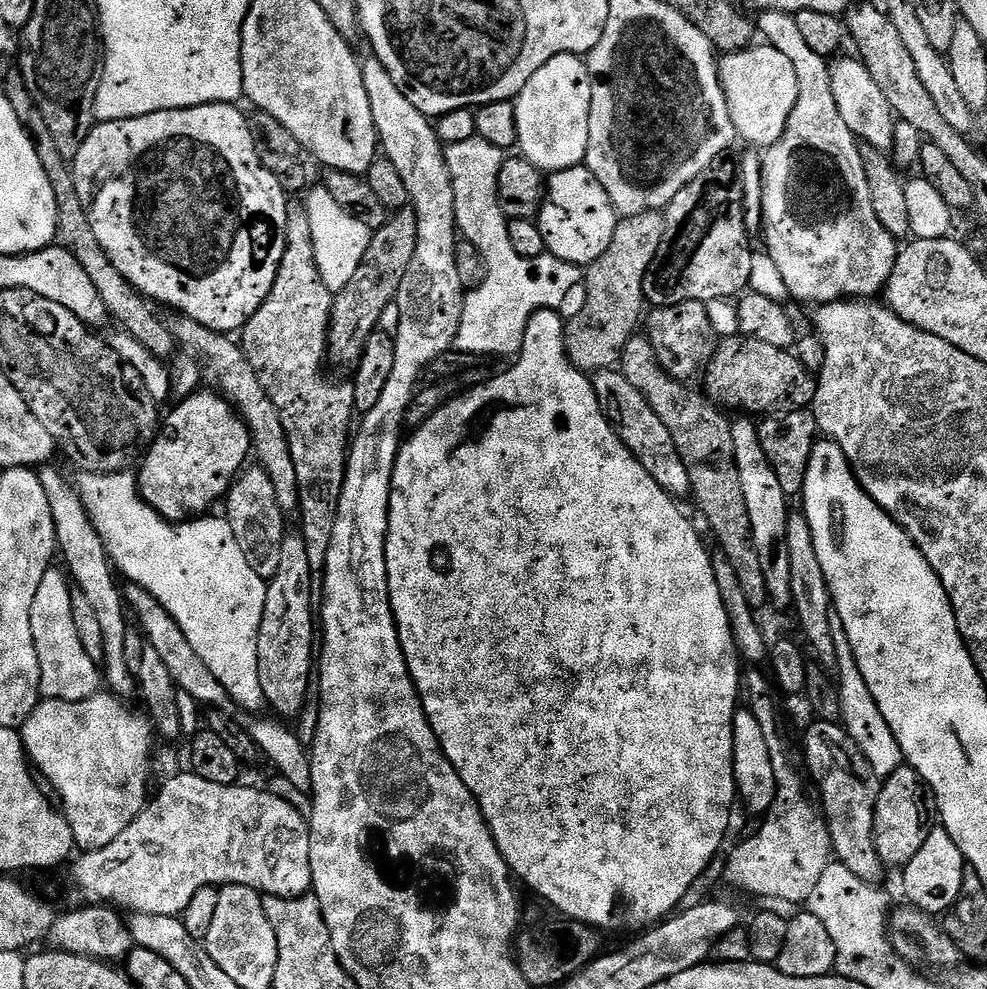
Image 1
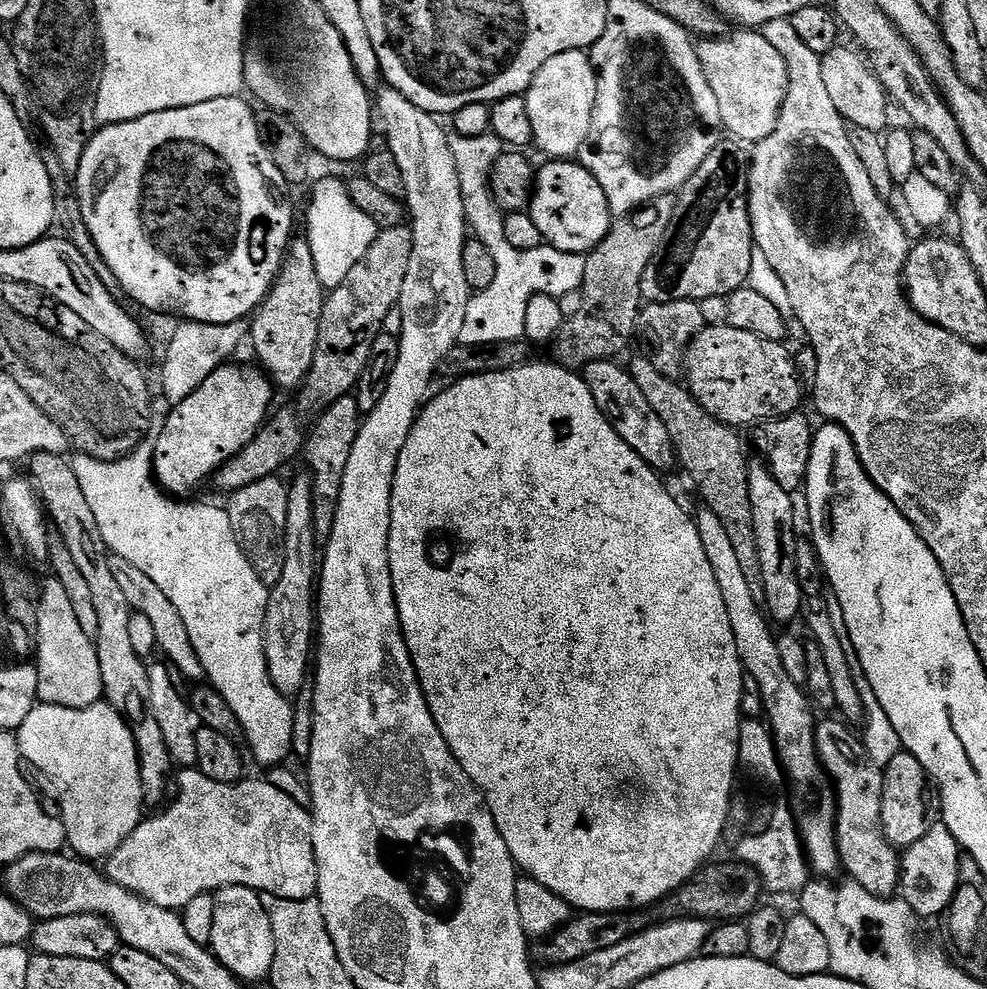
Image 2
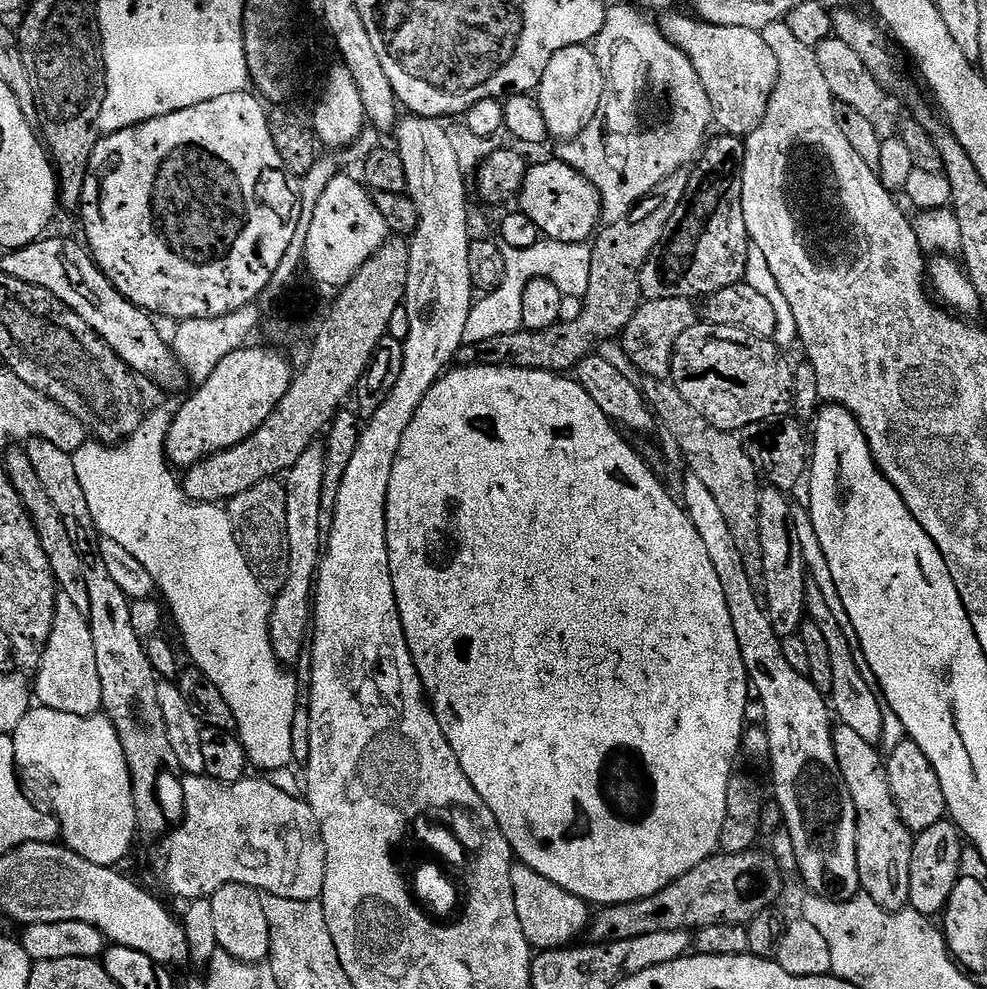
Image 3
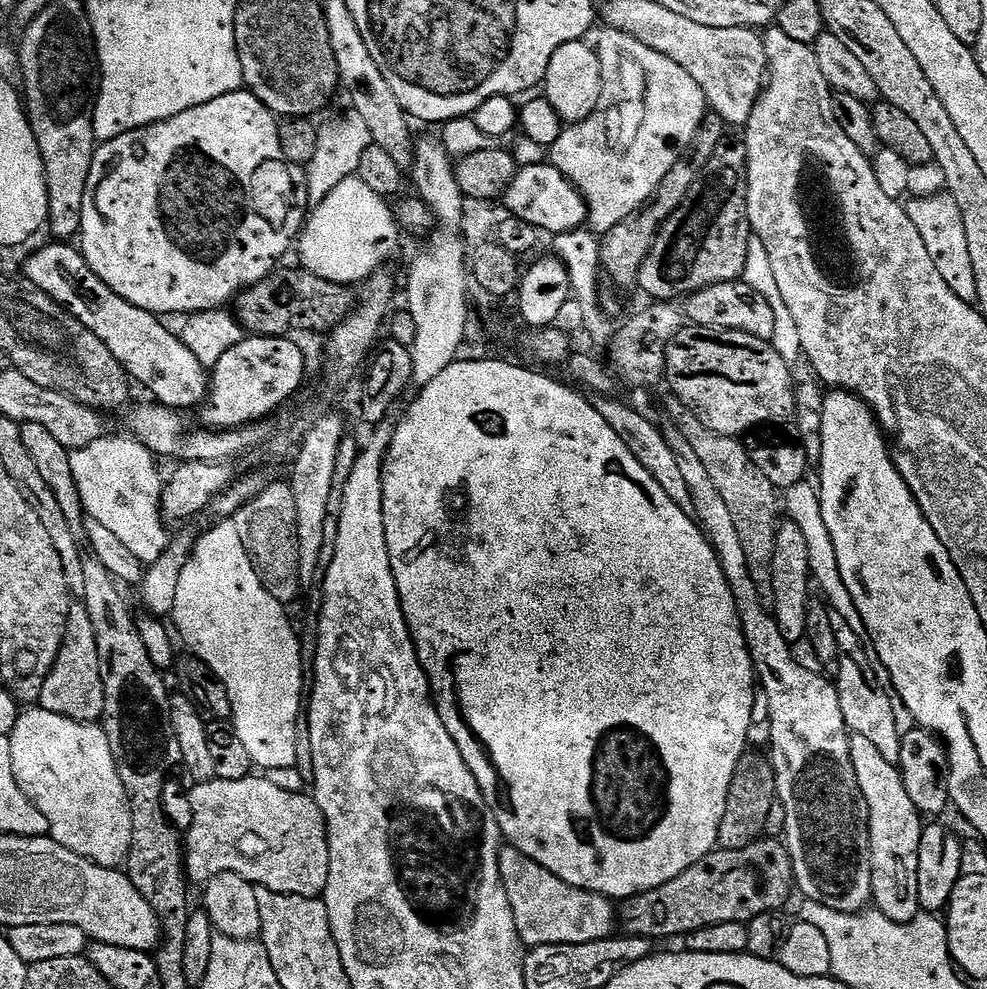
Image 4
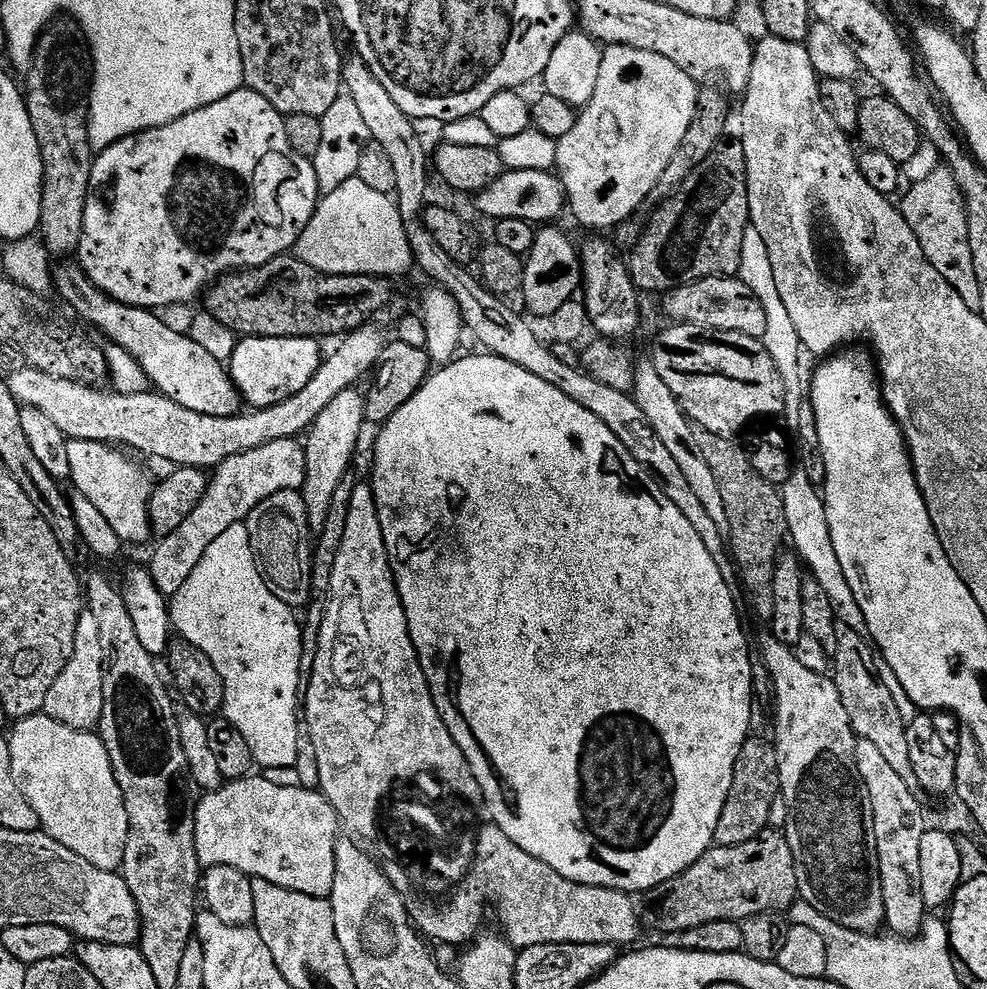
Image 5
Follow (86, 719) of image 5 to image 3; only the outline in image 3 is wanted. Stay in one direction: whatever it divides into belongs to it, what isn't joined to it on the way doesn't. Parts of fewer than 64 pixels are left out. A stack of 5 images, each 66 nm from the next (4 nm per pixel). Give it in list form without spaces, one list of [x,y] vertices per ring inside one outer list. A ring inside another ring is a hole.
[[[63,594],[57,595],[56,609],[54,610],[54,626],[50,630],[50,638],[44,647],[44,653],[40,659],[40,669],[35,672],[34,680],[36,680],[36,688],[34,684],[34,696],[38,699],[39,707],[49,708],[50,710],[58,710],[62,714],[78,714],[79,716],[94,716],[103,709],[104,703],[102,702],[102,678],[98,678],[98,658],[94,658],[94,634],[92,627],[88,624],[88,618],[82,614],[82,610],[78,610],[78,606],[74,606],[74,601],[66,598]]]

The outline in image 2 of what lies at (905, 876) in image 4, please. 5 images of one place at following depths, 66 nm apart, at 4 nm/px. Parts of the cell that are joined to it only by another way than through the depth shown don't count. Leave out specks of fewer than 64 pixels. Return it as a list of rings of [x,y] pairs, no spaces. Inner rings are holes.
[[[824,718],[816,725],[816,749],[820,755],[820,762],[828,771],[828,777],[836,788],[836,805],[838,818],[836,819],[836,841],[840,850],[840,860],[847,879],[858,882],[862,890],[870,890],[870,894],[892,898],[897,895],[900,887],[901,853],[892,847],[884,836],[882,826],[882,802],[884,801],[884,774],[874,763],[869,749],[860,745],[860,740],[851,732],[847,723],[839,719]]]

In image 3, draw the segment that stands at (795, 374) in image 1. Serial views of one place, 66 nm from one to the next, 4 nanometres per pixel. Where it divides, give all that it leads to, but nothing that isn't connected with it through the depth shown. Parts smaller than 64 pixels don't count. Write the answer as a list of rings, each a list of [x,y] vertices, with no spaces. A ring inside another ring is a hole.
[[[698,322],[674,346],[672,355],[671,381],[676,385],[678,394],[698,410],[706,422],[710,422],[723,432],[739,433],[746,426],[763,420],[784,418],[793,411],[792,378],[793,365],[788,365],[785,353],[772,340],[760,340],[743,328],[718,326],[707,322]]]

